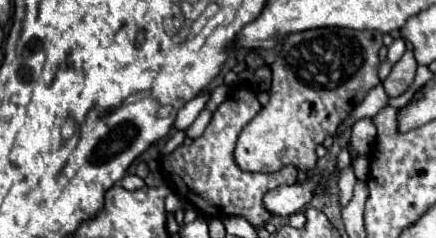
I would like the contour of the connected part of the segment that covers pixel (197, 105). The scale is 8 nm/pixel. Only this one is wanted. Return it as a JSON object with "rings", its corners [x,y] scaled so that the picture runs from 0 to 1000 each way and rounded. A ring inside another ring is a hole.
{"rings":[[[461,391],[447,416],[438,416],[429,441],[420,441],[420,458],[411,458],[411,475],[401,492],[401,542],[424,550],[452,500],[452,483],[466,466],[475,416],[479,416],[479,399],[475,391]]]}

